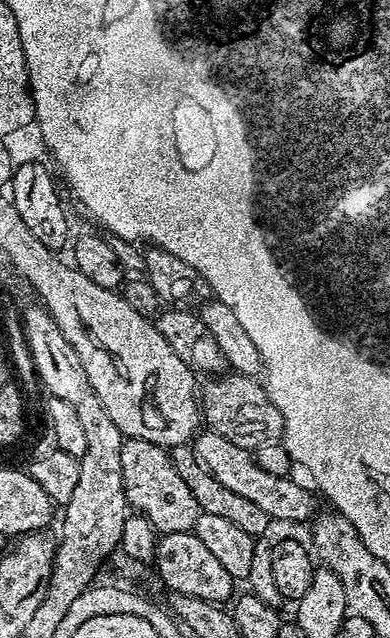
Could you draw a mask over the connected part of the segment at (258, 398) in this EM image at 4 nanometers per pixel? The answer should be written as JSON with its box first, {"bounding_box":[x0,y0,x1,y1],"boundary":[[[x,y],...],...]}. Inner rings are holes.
{"bounding_box":[198,374,284,450],"boundary":[[[220,374],[198,392],[198,403],[202,420],[211,431],[222,438],[230,438],[234,446],[242,446],[254,450],[262,446],[262,442],[280,440],[284,434],[284,419],[278,414],[278,406],[270,402],[268,391],[263,383],[254,376],[239,374]]]}

